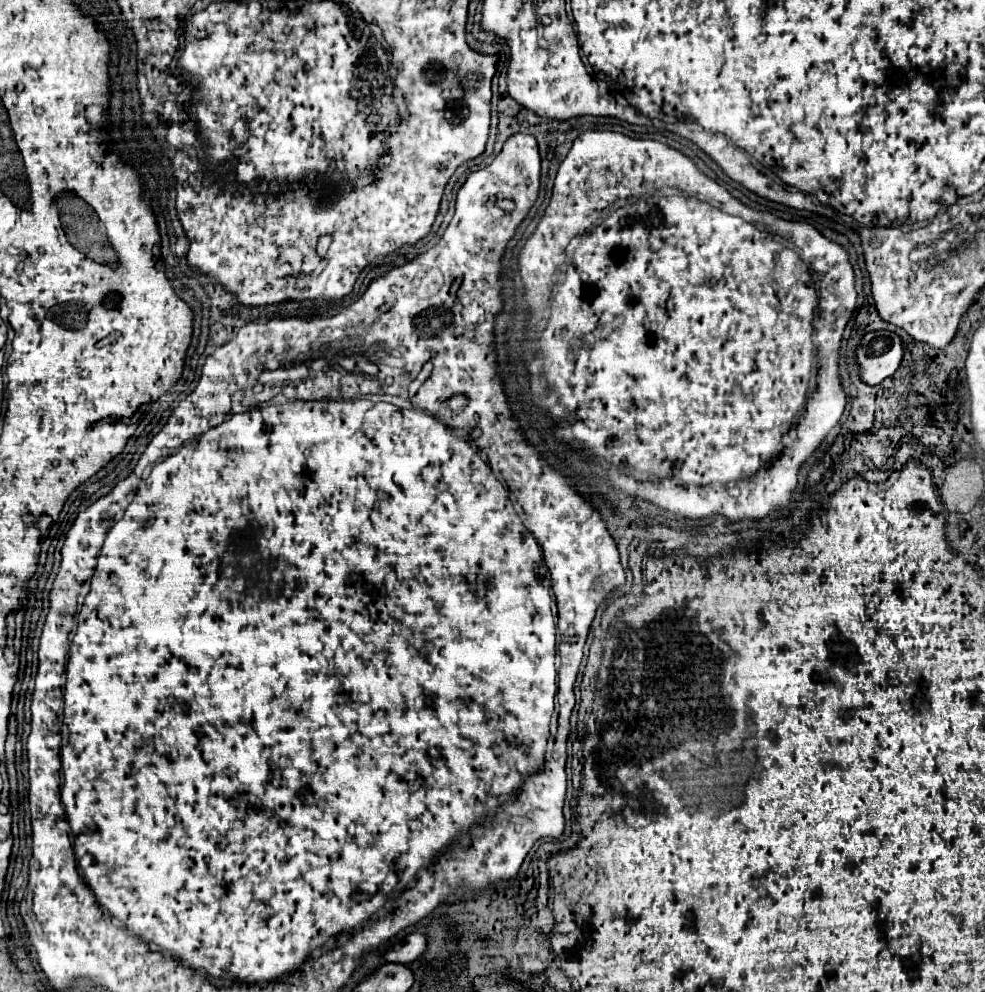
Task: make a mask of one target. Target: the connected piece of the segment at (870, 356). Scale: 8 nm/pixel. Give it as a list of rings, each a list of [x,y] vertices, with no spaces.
[[[885,329],[865,333],[855,349],[859,377],[867,385],[879,385],[883,379],[891,377],[897,371],[901,357],[903,343],[899,335]]]

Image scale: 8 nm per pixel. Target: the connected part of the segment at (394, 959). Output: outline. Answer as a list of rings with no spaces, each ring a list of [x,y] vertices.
[[[411,933],[407,935],[403,941],[397,941],[385,955],[383,959],[389,963],[401,963],[401,965],[409,965],[411,961],[415,961],[427,947],[427,941],[421,937],[421,933]]]

